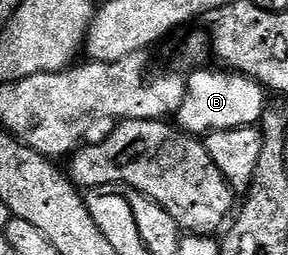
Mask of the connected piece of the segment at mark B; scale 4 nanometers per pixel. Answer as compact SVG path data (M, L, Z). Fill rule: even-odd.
M218 67L202 68L195 68L187 76L184 103L180 103L176 114L177 128L191 135L205 135L221 129L239 129L245 125L257 126L261 122L262 114L268 108L268 102L266 102L267 94L258 82L253 81L251 77L245 77L243 73L223 71Z

